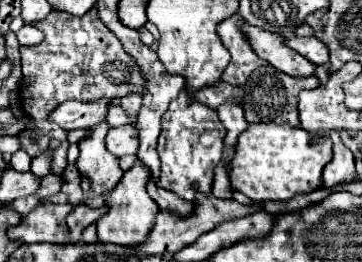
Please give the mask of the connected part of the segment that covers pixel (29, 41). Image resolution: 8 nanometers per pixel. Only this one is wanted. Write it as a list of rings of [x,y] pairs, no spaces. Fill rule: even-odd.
[[[23,26],[19,32],[17,32],[17,40],[21,46],[35,46],[43,40],[43,32],[35,26]]]

